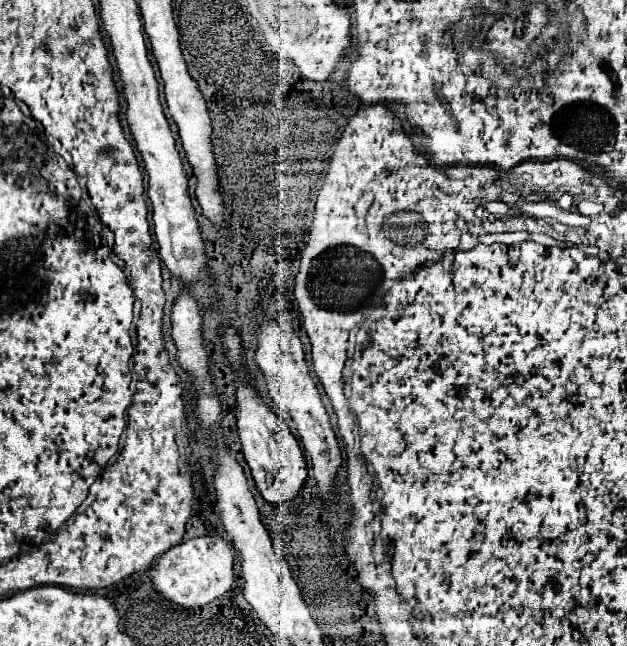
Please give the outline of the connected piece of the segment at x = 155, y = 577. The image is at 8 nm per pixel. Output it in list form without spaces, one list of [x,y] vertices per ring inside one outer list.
[[[204,535],[182,541],[180,545],[166,551],[158,563],[150,569],[150,579],[156,585],[156,591],[162,593],[168,601],[178,603],[186,609],[206,605],[222,597],[234,583],[234,549],[220,535]]]

